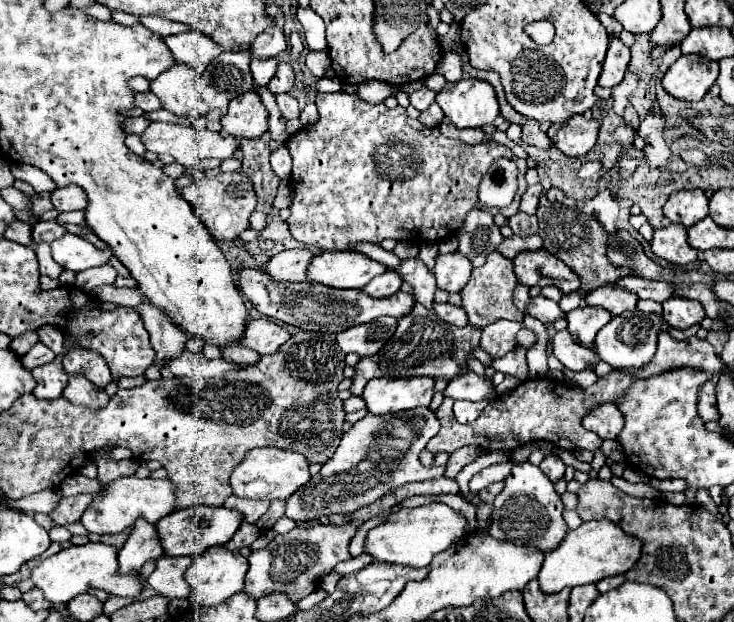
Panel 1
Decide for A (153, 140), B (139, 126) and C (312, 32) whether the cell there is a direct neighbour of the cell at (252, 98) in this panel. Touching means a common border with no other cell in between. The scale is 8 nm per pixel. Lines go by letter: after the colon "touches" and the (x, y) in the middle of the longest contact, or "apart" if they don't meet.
A: touches (228, 136)
B: apart
C: apart

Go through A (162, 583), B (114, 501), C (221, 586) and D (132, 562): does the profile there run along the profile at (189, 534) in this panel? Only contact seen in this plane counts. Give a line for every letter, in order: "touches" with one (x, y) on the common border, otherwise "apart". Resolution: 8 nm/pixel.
A: touches (178, 556)
B: touches (165, 515)
C: touches (207, 548)
D: touches (159, 539)

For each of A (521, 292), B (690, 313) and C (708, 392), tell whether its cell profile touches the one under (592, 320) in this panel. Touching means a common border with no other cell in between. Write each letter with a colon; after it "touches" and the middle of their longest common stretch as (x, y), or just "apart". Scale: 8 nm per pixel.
A: apart
B: apart
C: apart

